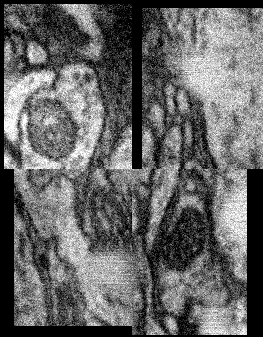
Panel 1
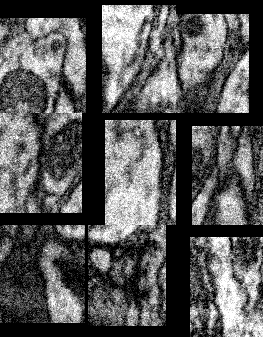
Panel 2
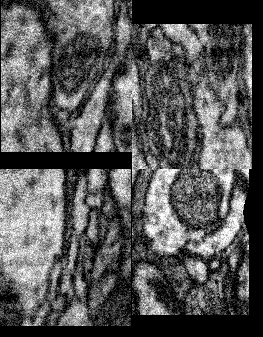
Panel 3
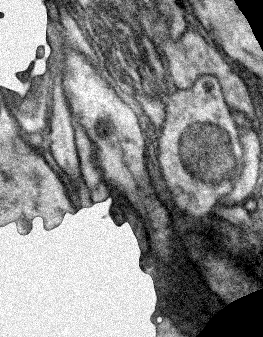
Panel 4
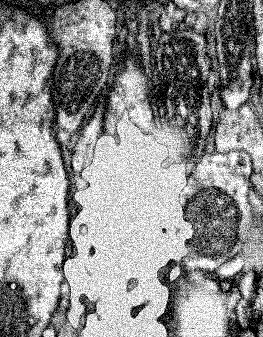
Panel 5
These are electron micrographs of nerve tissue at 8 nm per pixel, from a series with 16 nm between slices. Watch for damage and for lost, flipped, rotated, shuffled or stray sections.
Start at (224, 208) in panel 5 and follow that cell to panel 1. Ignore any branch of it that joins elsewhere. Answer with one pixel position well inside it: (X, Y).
(59, 128)

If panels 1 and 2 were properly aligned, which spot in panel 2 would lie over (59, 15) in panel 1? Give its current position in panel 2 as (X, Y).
(77, 288)

